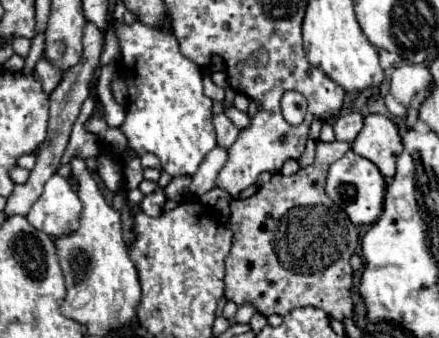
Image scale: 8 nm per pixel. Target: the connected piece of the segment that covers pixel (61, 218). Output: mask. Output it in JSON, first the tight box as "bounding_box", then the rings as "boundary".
{"bounding_box":[28,175,82,239],"boundary":[[[54,175],[46,181],[46,191],[32,205],[28,221],[38,231],[48,233],[58,239],[70,235],[80,227],[82,203],[78,195],[70,189],[68,181],[62,175]]]}

